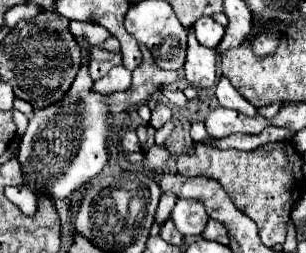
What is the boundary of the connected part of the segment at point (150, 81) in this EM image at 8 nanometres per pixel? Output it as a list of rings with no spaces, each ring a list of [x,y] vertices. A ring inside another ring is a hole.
[[[139,45],[143,53],[143,63],[133,71],[133,83],[127,91],[121,93],[111,93],[105,97],[105,103],[111,111],[111,115],[117,115],[121,111],[127,111],[129,107],[139,107],[143,105],[153,93],[159,91],[159,85],[171,85],[177,81],[175,71],[165,71],[155,67],[155,61],[151,59],[151,53],[147,47]]]

